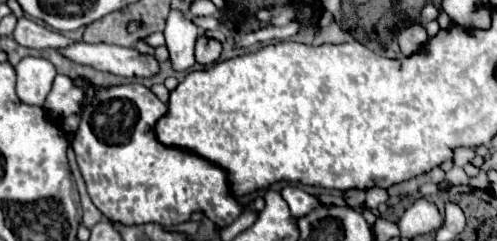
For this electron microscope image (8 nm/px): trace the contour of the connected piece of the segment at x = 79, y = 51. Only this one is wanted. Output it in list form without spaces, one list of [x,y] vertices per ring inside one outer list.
[[[76,41],[58,53],[74,63],[90,65],[98,71],[108,71],[122,77],[150,77],[158,73],[158,61],[154,55],[142,55],[134,47],[110,47],[108,43],[84,43]]]

